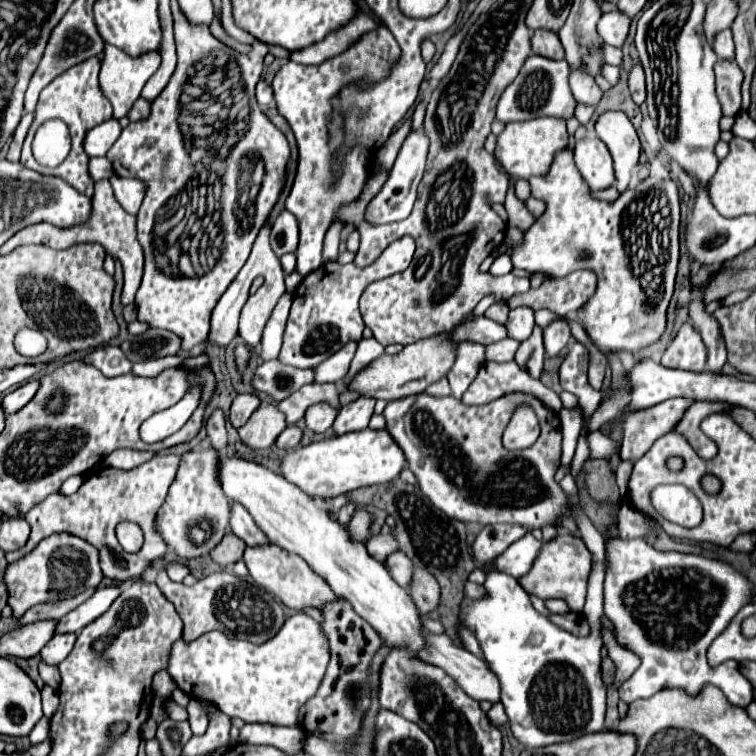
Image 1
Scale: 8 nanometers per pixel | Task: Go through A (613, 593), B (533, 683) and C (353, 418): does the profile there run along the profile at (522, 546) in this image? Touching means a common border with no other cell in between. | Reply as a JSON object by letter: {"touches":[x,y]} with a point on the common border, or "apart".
{"A":"apart","B":{"touches":[503,572]},"C":"apart"}

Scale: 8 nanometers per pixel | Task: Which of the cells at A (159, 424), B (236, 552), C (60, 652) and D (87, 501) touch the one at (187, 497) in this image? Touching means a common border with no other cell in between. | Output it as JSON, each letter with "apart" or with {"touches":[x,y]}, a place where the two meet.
{"A":"apart","B":{"touches":[219,542]},"C":"apart","D":{"touches":[163,504]}}

